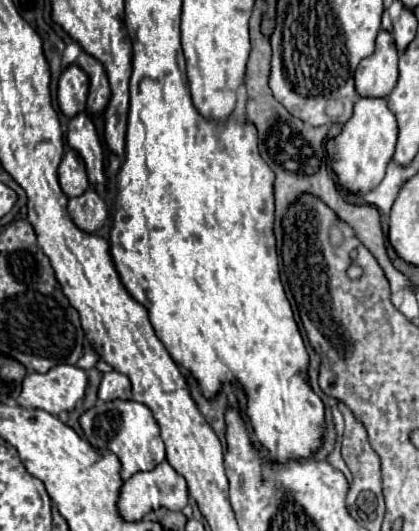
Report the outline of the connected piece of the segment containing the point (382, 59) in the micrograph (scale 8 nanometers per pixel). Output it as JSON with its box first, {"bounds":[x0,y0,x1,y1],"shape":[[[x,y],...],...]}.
{"bounds":[354,29,398,99],"shape":[[[382,29],[378,33],[374,53],[362,59],[354,73],[356,93],[386,99],[396,87],[396,83],[398,83],[398,51],[394,47],[392,35]]]}

